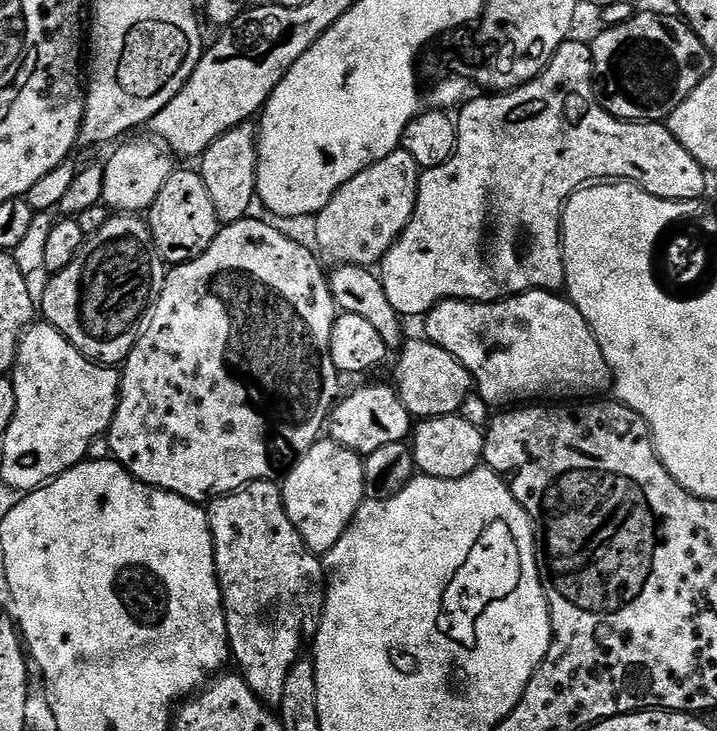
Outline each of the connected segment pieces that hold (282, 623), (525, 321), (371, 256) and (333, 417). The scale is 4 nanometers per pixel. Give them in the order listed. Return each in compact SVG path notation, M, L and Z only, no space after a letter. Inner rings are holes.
M255 480L236 492L215 497L207 505L208 521L212 527L212 541L216 555L216 577L224 599L224 617L228 631L228 647L231 659L236 660L239 675L254 690L254 694L269 706L282 702L282 686L290 670L301 659L304 635L315 633L316 619L324 613L326 577L321 557L308 551L302 542L294 522L284 509L284 498L279 483L271 480Z
M537 290L535 292L522 292L519 296L510 296L506 300L493 300L491 302L442 300L428 311L423 317L422 323L424 323L423 335L442 350L454 354L454 358L458 358L462 362L462 366L466 366L466 370L471 374L475 387L478 389L478 395L490 406L496 406L496 404L520 406L525 402L584 402L589 398L599 397L603 393L600 391L606 386L609 387L610 373L606 358L602 354L602 346L598 346L598 338L593 334L586 318L582 318L582 314L572 305L571 300L563 295Z
M397 150L362 174L354 174L314 217L319 255L332 266L353 264L371 269L379 265L414 214L421 171L410 154Z
M368 384L354 389L345 400L344 397L337 399L326 421L326 432L332 441L354 450L362 458L382 446L390 446L390 442L405 443L413 431L414 417L400 400L400 393L384 384Z

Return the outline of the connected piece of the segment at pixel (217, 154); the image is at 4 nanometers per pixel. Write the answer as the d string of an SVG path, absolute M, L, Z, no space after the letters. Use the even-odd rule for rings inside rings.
M255 123L239 124L234 130L226 130L222 138L218 138L199 157L198 171L202 182L206 182L206 190L214 202L214 214L218 214L221 225L233 224L245 219L257 203L256 199L256 167L258 154L256 153L256 134L258 128Z

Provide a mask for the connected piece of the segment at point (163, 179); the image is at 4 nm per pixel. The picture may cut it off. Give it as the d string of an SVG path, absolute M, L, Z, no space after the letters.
M128 138L119 146L111 149L112 157L103 161L104 181L102 182L102 194L104 195L103 203L107 205L113 213L116 214L144 214L152 207L154 198L158 198L158 194L162 191L162 186L166 186L166 182L172 177L174 171L173 153L164 147L163 143L157 142L155 139L148 140L132 140L136 138Z

